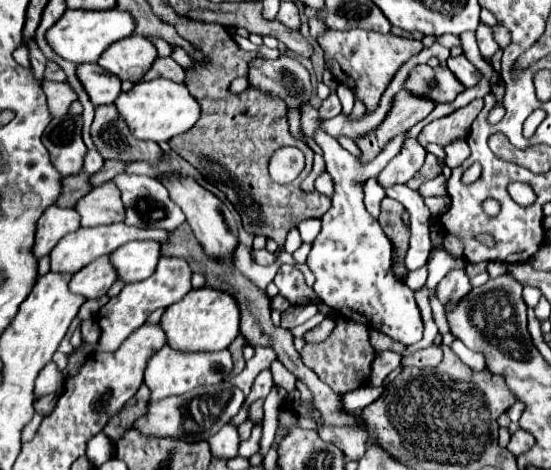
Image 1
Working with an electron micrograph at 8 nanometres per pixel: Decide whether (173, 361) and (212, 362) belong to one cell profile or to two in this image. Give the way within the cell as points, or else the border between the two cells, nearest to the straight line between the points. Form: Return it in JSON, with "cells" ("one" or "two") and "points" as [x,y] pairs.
{"cells":"one","points":[[193,362]]}

